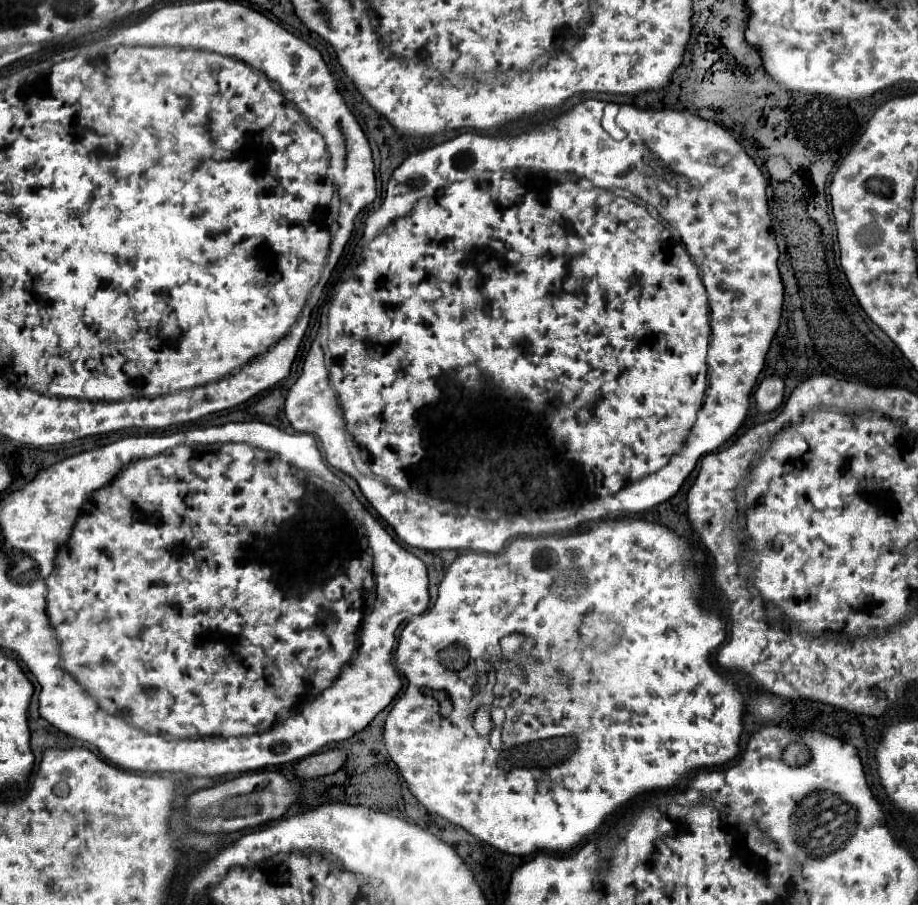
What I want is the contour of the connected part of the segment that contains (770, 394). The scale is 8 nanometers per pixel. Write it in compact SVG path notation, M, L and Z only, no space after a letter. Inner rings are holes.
M768 375L756 389L754 393L756 405L760 413L770 413L774 411L782 399L784 399L784 381L780 375Z

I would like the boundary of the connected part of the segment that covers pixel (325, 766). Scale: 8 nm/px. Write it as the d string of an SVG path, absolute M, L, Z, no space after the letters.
M328 749L316 755L310 755L302 759L296 765L296 775L300 777L320 777L320 775L330 775L338 771L348 759L348 753L342 749Z

